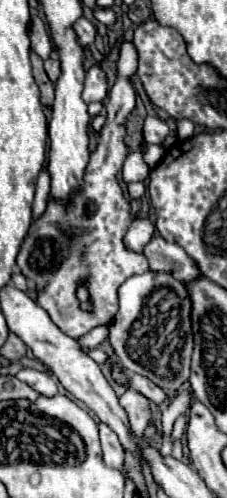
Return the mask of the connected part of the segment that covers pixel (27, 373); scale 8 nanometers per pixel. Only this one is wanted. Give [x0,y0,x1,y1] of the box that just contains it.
[16,368,58,398]

